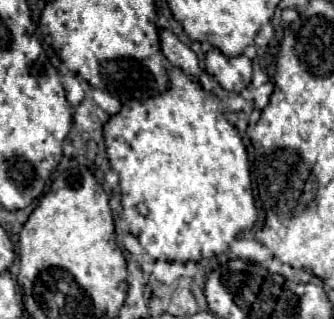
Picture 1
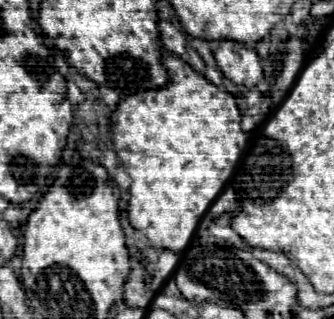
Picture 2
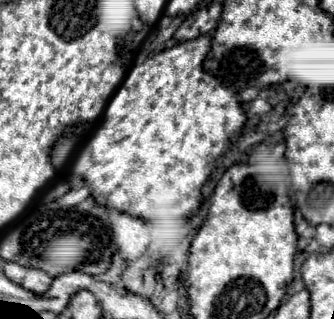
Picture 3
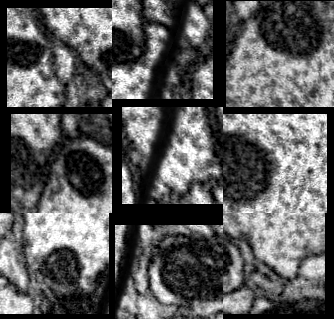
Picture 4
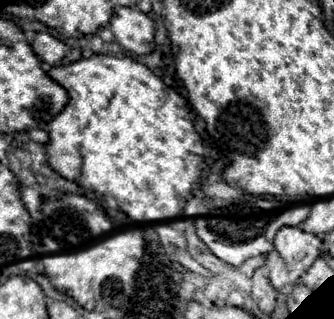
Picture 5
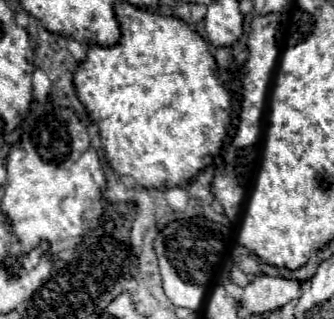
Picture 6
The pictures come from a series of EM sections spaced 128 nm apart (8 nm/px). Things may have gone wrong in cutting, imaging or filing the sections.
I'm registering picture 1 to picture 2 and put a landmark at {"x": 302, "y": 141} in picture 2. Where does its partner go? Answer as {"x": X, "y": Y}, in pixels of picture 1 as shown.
{"x": 314, "y": 147}

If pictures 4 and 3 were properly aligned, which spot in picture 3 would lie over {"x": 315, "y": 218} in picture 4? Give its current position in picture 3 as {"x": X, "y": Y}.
{"x": 1, "y": 191}

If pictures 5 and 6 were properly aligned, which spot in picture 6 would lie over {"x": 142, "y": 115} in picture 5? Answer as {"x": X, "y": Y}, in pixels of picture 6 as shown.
{"x": 183, "y": 102}

